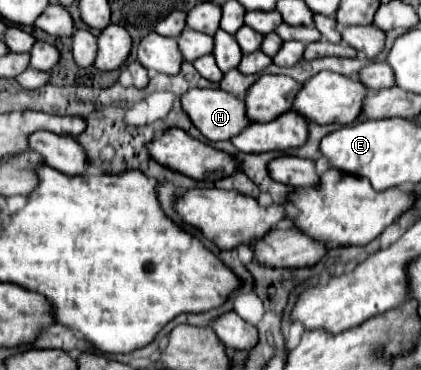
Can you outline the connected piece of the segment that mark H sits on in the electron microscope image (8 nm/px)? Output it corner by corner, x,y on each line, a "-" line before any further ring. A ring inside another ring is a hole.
191,89
183,93
181,97
181,107
193,121
193,125
209,139
209,141
227,141
233,135
241,133
251,121
245,115
245,107
241,99
235,99
227,95
221,89

